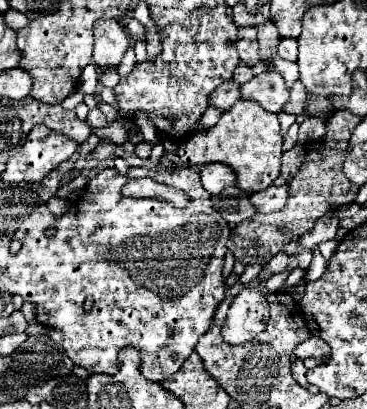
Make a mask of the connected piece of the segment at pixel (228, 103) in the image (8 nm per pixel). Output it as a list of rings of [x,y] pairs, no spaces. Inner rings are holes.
[[[226,81],[210,93],[210,107],[228,111],[236,99],[238,99],[238,85],[232,81]]]

